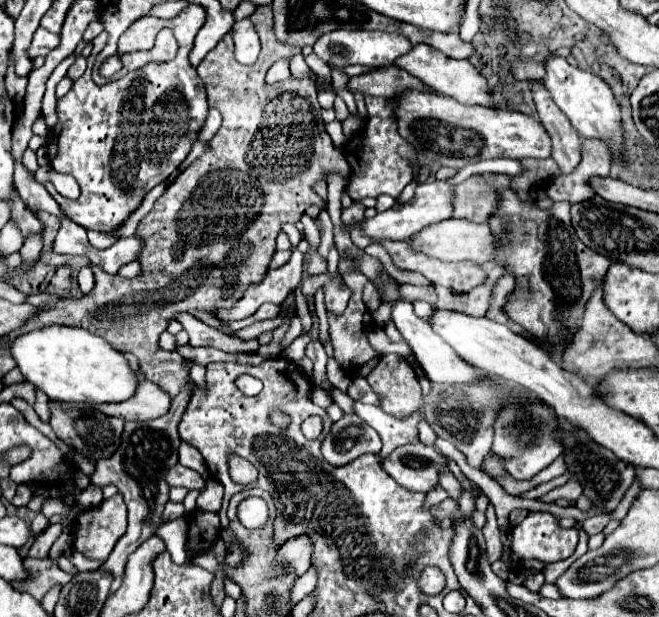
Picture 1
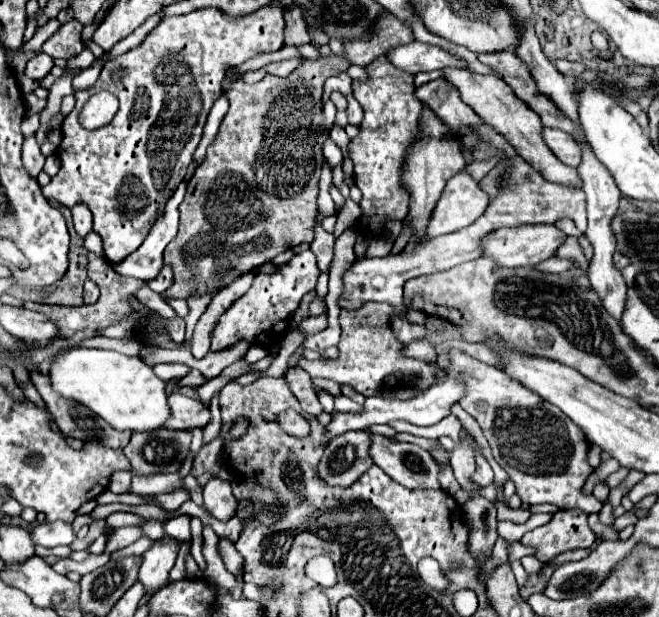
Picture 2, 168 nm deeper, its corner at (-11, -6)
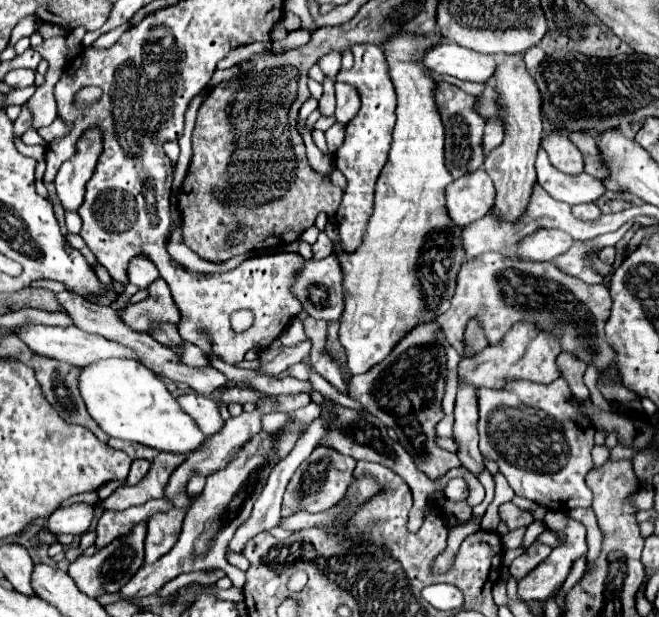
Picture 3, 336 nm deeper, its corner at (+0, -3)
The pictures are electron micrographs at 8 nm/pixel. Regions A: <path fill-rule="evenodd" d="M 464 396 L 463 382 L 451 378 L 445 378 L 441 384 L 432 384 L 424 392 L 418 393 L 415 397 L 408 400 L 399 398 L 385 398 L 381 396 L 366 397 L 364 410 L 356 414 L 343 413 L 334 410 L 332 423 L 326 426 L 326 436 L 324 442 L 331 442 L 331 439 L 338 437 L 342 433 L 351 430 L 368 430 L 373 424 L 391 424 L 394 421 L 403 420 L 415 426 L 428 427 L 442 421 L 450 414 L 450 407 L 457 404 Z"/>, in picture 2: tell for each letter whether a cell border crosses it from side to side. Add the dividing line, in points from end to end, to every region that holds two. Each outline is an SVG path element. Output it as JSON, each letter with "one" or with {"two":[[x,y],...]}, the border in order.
{"A":"one"}

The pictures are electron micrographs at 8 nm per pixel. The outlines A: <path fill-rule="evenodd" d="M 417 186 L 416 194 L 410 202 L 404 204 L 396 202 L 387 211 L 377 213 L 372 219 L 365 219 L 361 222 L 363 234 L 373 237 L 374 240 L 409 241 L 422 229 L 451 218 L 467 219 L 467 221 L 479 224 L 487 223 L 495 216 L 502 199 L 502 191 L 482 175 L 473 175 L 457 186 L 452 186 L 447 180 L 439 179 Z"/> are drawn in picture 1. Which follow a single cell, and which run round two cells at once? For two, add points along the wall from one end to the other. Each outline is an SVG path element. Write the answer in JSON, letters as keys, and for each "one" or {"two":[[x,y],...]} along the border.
{"A":{"two":[[455,186],[454,198],[452,200],[453,217]]}}

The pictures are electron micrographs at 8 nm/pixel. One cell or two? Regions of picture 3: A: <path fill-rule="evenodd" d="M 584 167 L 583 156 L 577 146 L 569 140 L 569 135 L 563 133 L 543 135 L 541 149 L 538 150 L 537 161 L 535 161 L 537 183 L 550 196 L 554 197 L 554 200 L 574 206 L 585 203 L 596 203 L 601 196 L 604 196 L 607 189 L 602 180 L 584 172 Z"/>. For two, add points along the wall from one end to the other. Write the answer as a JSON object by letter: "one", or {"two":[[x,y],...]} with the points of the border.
{"A":{"two":[[541,149],[546,152],[549,161],[564,173],[575,175],[583,172]]}}

